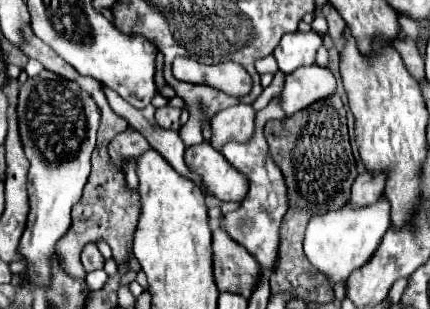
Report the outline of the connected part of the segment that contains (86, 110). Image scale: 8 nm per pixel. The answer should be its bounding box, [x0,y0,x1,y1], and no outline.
[18,70,98,288]

